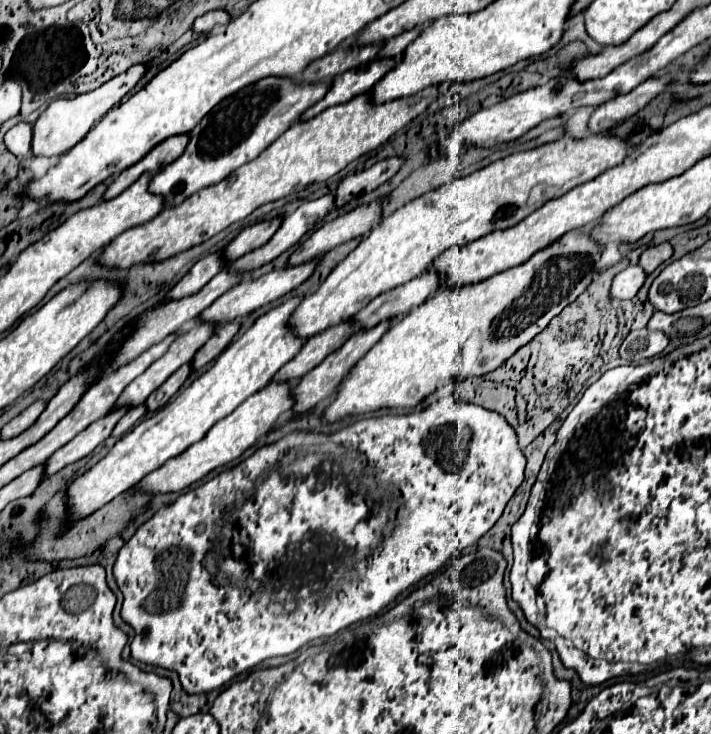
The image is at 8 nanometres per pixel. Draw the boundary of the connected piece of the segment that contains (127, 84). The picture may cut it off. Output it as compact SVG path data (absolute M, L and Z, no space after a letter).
M134 64L130 70L126 70L124 74L108 80L106 84L102 84L100 88L92 90L92 92L86 92L86 94L80 94L76 96L74 100L54 100L42 114L40 118L36 120L34 124L34 138L32 138L32 154L34 156L46 156L46 158L52 158L52 156L62 156L66 154L68 150L72 150L88 132L90 128L94 126L94 122L98 118L102 118L110 108L114 108L138 82L140 78L148 72L148 66L146 64Z

